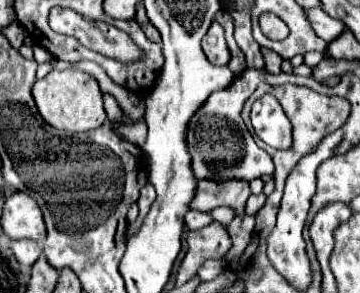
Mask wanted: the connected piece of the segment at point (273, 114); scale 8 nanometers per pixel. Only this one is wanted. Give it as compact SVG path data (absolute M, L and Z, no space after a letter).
M270 94L262 96L252 106L252 126L262 142L272 148L286 150L290 148L290 122L282 106Z

